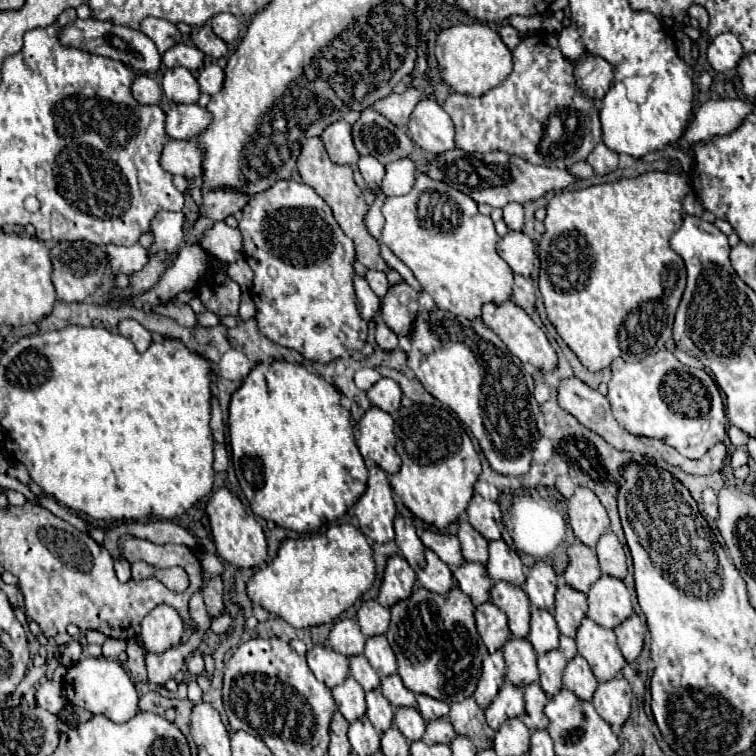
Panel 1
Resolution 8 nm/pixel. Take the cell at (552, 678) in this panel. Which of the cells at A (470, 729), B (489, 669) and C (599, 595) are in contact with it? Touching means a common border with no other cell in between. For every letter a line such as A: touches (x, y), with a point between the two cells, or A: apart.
A: apart
B: apart
C: apart

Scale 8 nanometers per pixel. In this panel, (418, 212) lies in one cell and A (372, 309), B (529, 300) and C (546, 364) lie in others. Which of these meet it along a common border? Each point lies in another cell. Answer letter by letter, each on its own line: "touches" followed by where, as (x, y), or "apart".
A: apart
B: touches (512, 286)
C: touches (493, 303)

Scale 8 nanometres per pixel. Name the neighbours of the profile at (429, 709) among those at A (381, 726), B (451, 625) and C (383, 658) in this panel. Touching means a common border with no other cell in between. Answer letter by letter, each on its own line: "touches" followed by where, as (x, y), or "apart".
A: apart
B: touches (434, 698)
C: apart

